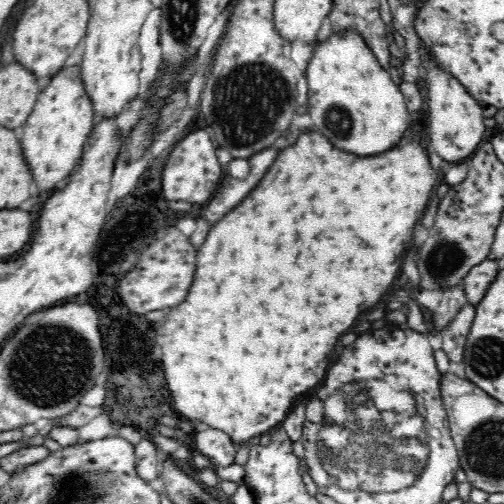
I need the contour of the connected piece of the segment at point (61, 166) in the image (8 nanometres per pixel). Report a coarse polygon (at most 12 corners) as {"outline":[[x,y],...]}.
{"outline":[[78,66],[40,90],[22,132],[40,190],[62,186],[94,126]]}

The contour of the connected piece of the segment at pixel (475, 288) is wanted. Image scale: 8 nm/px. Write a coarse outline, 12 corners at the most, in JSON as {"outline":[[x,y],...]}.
{"outline":[[484,259],[462,284],[466,303],[482,300],[499,272],[498,262]]}

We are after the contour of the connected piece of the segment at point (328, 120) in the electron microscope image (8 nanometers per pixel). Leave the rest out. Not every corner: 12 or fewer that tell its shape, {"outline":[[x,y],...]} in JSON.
{"outline":[[359,30],[316,40],[316,130],[372,156],[408,130],[399,85]]}

